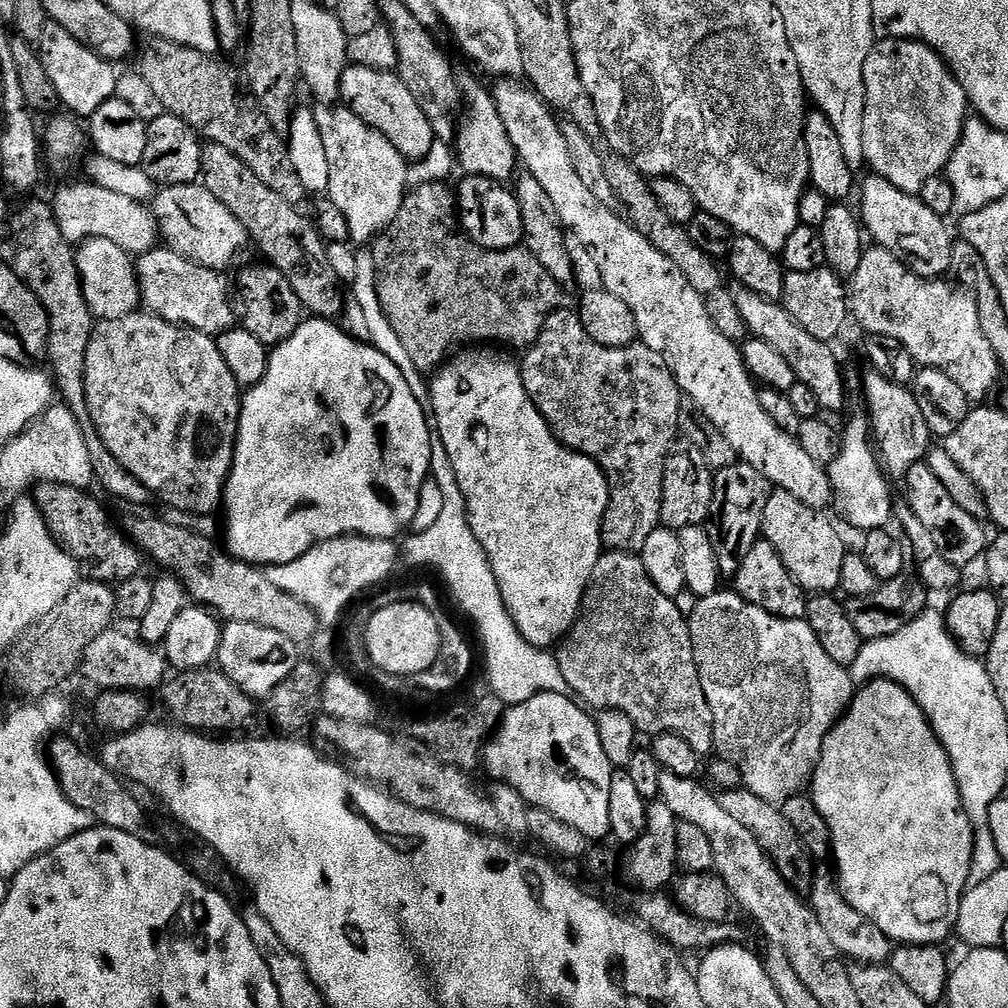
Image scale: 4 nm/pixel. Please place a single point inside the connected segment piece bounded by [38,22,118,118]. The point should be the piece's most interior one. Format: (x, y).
(84, 80)

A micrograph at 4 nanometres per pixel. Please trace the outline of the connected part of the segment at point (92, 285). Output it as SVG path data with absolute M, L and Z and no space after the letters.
M106 238L85 240L76 248L76 265L86 302L97 321L126 318L141 307L140 279L136 277L136 266L133 257L124 252L122 246L106 242Z

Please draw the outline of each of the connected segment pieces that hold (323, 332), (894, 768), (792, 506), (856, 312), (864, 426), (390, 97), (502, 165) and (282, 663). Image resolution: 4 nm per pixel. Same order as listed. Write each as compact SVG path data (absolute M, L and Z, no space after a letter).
M319 318L305 319L304 323L298 326L298 330L287 340L281 344L275 345L271 349L268 357L268 369L266 370L266 378L262 378L262 382L258 382L258 386L247 389L243 393L240 402L240 429L238 430L238 438L236 439L236 453L234 454L234 462L232 463L232 472L228 475L228 486L224 489L224 502L222 505L223 511L228 511L228 544L226 550L231 556L238 560L244 560L247 564L255 564L257 566L271 566L274 564L285 564L286 562L294 562L294 558L302 558L302 554L306 554L306 550L310 550L315 544L327 544L330 540L337 540L340 536L368 536L372 540L390 540L395 541L396 535L400 531L407 529L411 525L412 519L415 516L415 511L418 510L419 492L422 486L427 482L432 471L432 441L434 439L433 429L430 427L430 416L426 408L419 404L417 398L414 398L414 393L410 390L410 386L406 384L406 379L403 378L402 372L398 370L398 366L394 362L390 362L385 354L380 353L371 343L364 343L355 340L345 332L339 323L330 320L321 320Z
M870 680L853 695L848 711L841 716L826 742L822 746L820 761L810 785L810 795L818 806L822 818L826 818L826 826L830 826L832 835L831 855L836 856L836 868L840 871L838 883L840 892L858 910L858 914L866 914L882 934L886 934L893 942L905 944L939 945L948 935L953 935L959 918L959 906L963 902L965 891L969 887L968 875L972 861L972 827L970 818L966 818L964 807L958 794L958 782L954 778L954 770L942 742L934 734L926 714L914 702L914 698L901 684L893 680Z
M779 490L772 492L762 514L763 539L778 550L778 558L786 562L786 570L790 570L794 582L798 582L798 586L808 594L835 593L842 582L842 566L849 549L844 548L844 540L828 514L819 508L806 506L806 502L794 498L794 494Z
M868 246L862 266L850 278L850 312L865 328L865 333L898 338L917 365L950 374L969 401L984 402L992 391L997 391L1002 369L990 342L986 342L986 334L982 334L982 322L978 322L978 306L972 293L946 281L919 276L890 254L890 250Z
M861 414L850 417L848 425L842 428L838 458L834 458L834 462L826 468L834 497L834 508L844 515L844 520L850 527L860 528L861 533L872 532L876 528L888 528L894 516L894 495L888 489L890 480L873 444L868 416Z
M352 64L344 72L344 81L340 87L340 100L343 107L352 109L366 126L378 130L403 154L409 162L422 161L436 143L436 135L430 126L430 118L422 114L422 106L414 102L414 94L410 94L406 82L395 71L383 72L366 66Z
M461 75L459 81L466 109L454 141L459 171L462 170L461 173L469 176L481 176L501 182L511 181L517 175L518 157L514 150L514 142L510 142L510 134L506 134L502 114L498 114L496 100L492 97L491 91L487 87L484 89L474 77Z
M250 622L225 623L220 633L218 667L228 675L230 682L237 684L246 695L253 698L271 697L277 686L286 682L286 678L290 678L294 666L301 663L302 656L296 652L299 652L298 645L290 642L286 634L278 634L278 630L266 630L266 626L254 626Z

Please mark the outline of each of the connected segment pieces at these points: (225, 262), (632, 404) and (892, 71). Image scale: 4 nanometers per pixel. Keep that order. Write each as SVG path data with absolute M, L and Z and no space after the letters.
M203 183L183 184L173 188L161 187L151 201L150 211L156 220L159 235L167 247L182 258L213 268L216 272L228 270L228 267L235 262L236 255L244 247L249 247L248 231L242 226L242 222L238 222L238 218L234 218L234 214L230 214L230 210L226 210L226 206L222 206L222 202L218 202L218 198L214 198L214 194L210 194L210 190L204 187Z
M567 306L561 307L554 314L550 314L550 318L542 330L542 334L534 341L531 348L523 353L523 356L524 360L522 359L522 363L520 364L520 373L522 374L522 382L526 386L526 394L530 394L534 406L538 406L542 418L548 423L552 433L570 451L580 452L583 456L590 457L604 471L604 477L608 480L608 509L602 522L601 545L605 549L613 552L639 554L642 546L646 546L646 538L650 538L650 534L654 534L654 530L661 527L660 515L662 514L664 463L668 457L668 451L676 443L680 431L679 408L682 393L678 382L674 378L674 374L670 370L670 366L664 361L662 354L650 350L650 346L639 342L626 346L625 348L607 348L598 342L594 342L594 338L590 338L590 334L586 334L586 330L582 326L579 311L572 309L571 312Z
M881 39L875 45L870 54L870 58L866 58L866 123L862 130L864 134L864 159L867 167L873 173L882 178L886 178L886 182L890 182L898 190L919 194L922 185L929 178L941 175L947 169L950 158L954 154L954 150L960 141L960 135L964 129L964 121L969 119L970 105L966 90L962 90L962 86L958 82L958 78L948 69L948 65L933 48L929 48L926 44L921 44L918 40L889 40Z

